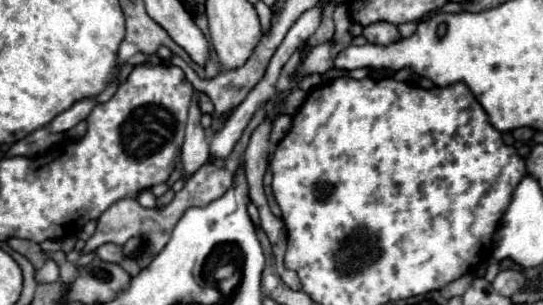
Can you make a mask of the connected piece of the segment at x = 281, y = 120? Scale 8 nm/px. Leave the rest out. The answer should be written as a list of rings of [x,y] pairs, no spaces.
[[[280,115],[280,117],[274,121],[274,129],[272,129],[272,135],[270,135],[272,145],[276,145],[276,143],[288,133],[290,127],[292,127],[292,115]]]

